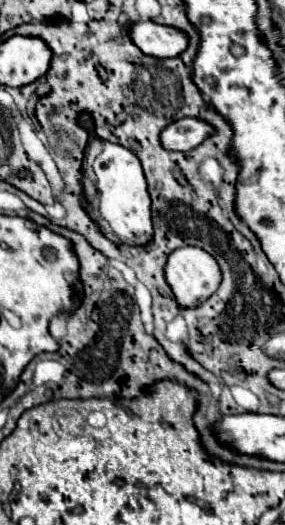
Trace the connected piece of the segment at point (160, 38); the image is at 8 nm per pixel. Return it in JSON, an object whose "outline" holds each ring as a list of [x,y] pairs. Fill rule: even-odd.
{"outline":[[[138,21],[130,25],[132,41],[142,53],[148,53],[156,59],[168,59],[182,53],[188,45],[188,39],[182,31],[166,25],[158,25],[154,21]]]}

